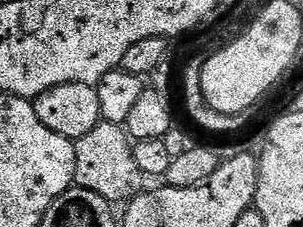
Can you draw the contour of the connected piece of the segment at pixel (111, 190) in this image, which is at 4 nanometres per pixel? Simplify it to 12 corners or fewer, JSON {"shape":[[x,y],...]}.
{"shape":[[124,126],[76,139],[74,183],[111,204],[142,193]]}

